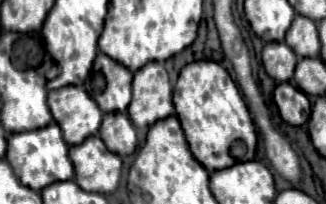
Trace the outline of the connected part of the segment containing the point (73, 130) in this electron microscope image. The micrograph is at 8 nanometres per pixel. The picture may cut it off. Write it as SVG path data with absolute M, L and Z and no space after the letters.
M62 87L50 91L50 111L62 129L68 145L80 145L86 137L96 135L102 125L102 111L86 95L84 87Z

